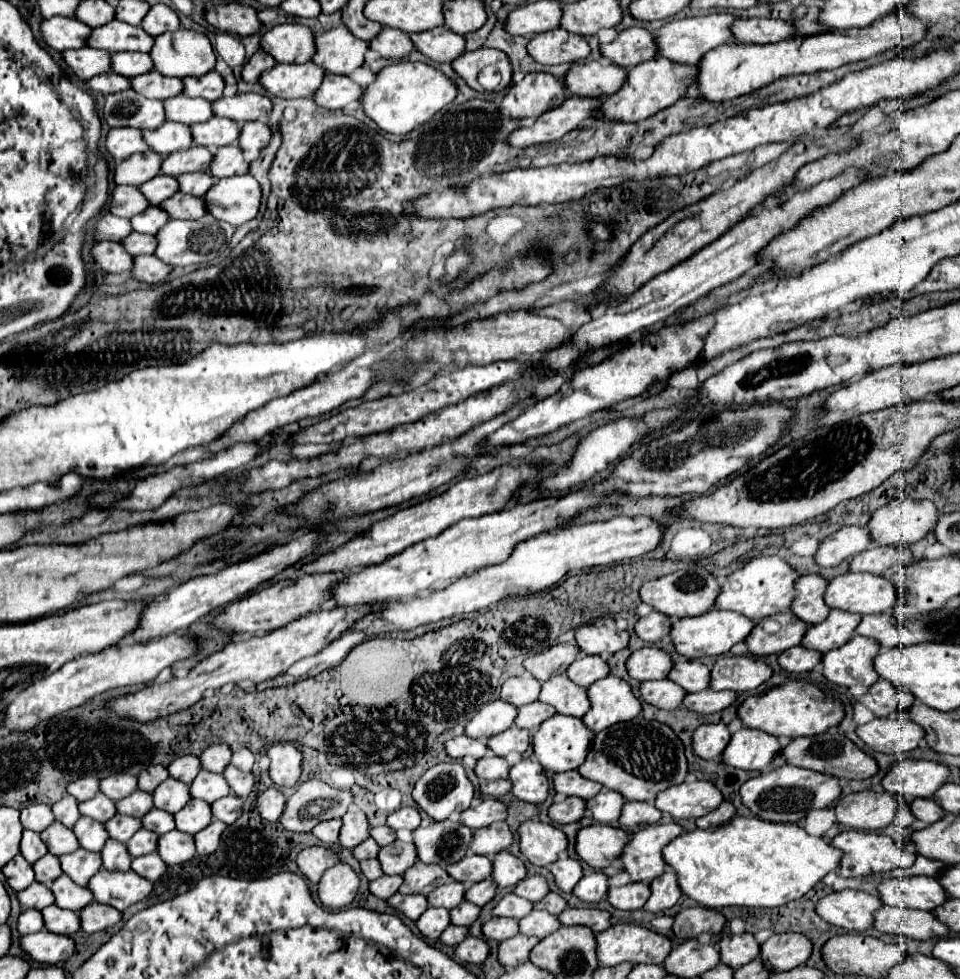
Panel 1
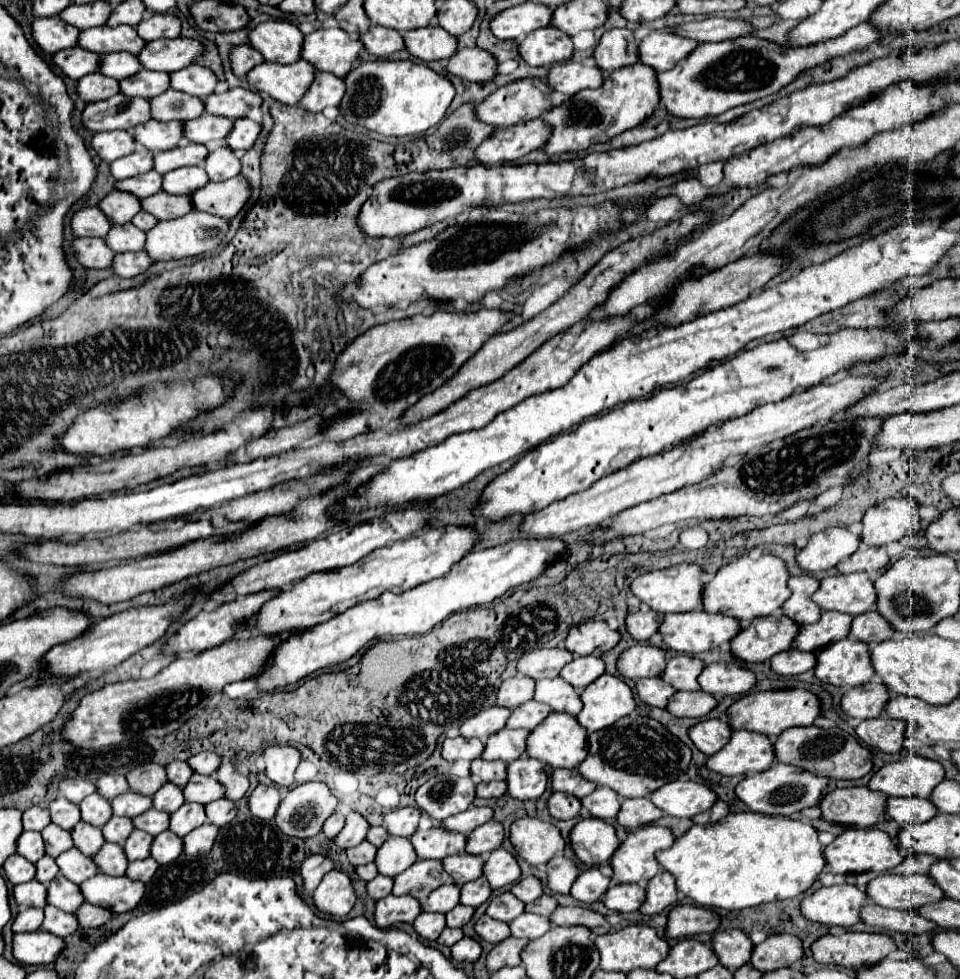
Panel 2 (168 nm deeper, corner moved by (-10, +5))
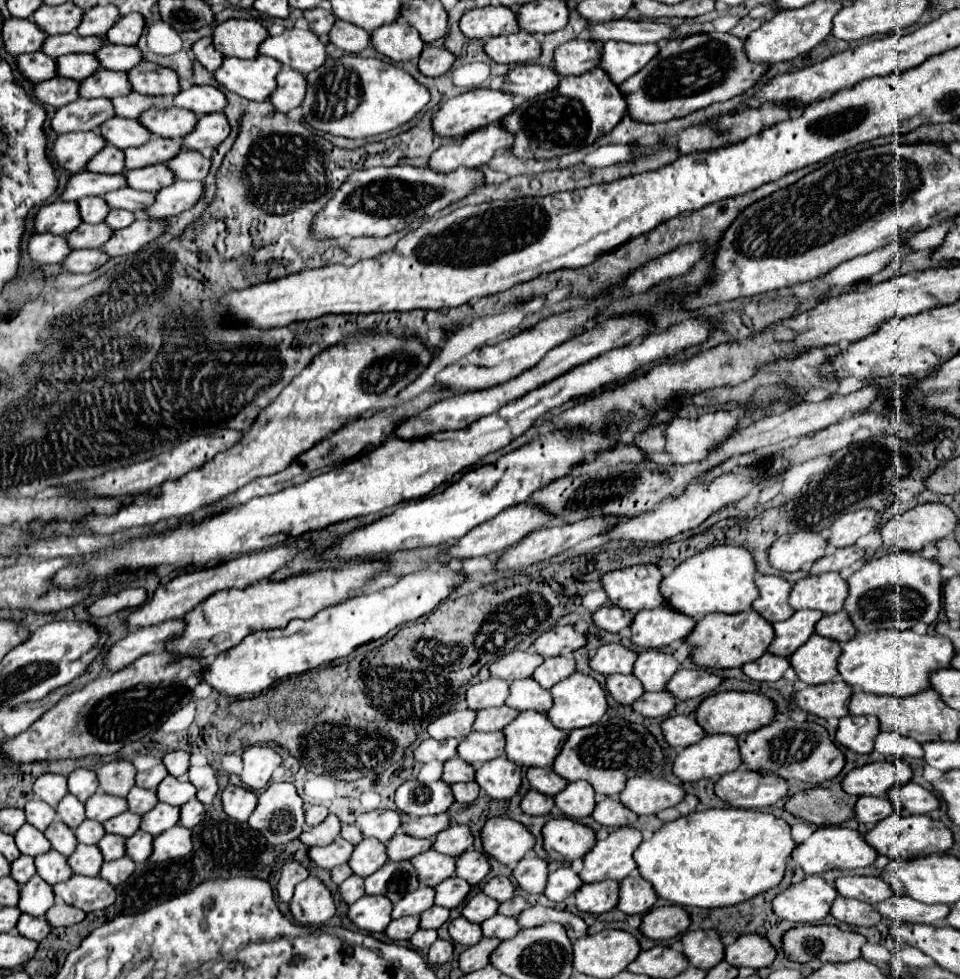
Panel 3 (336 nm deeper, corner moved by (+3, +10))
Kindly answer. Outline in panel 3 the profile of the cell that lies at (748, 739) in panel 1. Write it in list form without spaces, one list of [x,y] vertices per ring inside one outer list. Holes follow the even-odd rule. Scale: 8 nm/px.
[[[706,735],[702,741],[686,747],[674,759],[672,773],[682,781],[718,779],[742,765],[738,737]]]

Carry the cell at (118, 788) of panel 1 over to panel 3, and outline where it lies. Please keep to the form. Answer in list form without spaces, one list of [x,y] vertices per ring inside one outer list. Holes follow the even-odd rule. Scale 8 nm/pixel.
[[[76,769],[68,775],[68,791],[72,795],[76,795],[80,801],[86,801],[88,797],[92,797],[98,789],[98,777],[94,771],[88,769]]]

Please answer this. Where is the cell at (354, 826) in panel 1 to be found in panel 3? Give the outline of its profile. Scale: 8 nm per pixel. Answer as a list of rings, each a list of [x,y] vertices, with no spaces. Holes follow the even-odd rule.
[[[328,815],[328,817],[324,819],[324,823],[320,823],[320,825],[312,827],[312,829],[304,831],[304,833],[300,835],[300,841],[304,841],[308,847],[328,845],[328,843],[332,843],[332,841],[340,835],[340,827],[342,827],[340,819],[338,819],[336,815]]]

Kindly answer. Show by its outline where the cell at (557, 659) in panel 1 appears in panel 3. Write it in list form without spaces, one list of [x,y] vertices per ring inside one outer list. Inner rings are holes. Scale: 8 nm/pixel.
[[[514,651],[498,661],[494,661],[490,665],[490,673],[492,677],[500,677],[508,683],[516,681],[516,679],[524,679],[524,677],[530,677],[532,671],[542,665],[544,657],[540,657],[538,653],[532,653],[532,651]]]

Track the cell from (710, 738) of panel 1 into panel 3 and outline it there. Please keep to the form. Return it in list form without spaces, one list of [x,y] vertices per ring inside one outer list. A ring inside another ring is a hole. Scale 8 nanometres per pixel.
[[[694,715],[668,717],[660,727],[672,747],[688,747],[706,735],[706,731],[696,723]]]

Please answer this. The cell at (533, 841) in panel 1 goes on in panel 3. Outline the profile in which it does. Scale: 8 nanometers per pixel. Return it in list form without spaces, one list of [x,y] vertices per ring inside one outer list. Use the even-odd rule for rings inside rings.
[[[492,817],[482,829],[482,843],[486,855],[504,865],[514,865],[534,849],[536,837],[520,821],[510,817]]]

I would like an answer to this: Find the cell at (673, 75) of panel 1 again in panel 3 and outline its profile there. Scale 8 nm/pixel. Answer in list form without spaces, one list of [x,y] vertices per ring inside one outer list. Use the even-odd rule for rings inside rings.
[[[596,67],[584,75],[562,77],[554,91],[528,99],[510,113],[502,125],[516,135],[512,153],[522,159],[550,159],[592,145],[604,133],[610,133],[626,115],[628,103],[612,77]]]

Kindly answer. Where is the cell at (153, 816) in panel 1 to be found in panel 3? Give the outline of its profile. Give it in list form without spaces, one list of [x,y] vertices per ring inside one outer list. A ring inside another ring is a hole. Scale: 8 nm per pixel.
[[[126,811],[126,813],[120,813],[120,815],[104,821],[104,829],[106,829],[106,833],[132,837],[140,829],[140,821],[142,821],[142,815]]]

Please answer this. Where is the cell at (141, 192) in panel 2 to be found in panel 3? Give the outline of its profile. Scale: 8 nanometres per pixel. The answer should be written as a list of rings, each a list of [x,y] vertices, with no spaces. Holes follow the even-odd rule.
[[[82,171],[70,177],[66,183],[66,189],[60,199],[70,199],[78,201],[80,197],[88,195],[106,195],[110,191],[126,187],[126,175],[116,173],[116,175],[102,175],[102,173],[92,173],[92,171]]]

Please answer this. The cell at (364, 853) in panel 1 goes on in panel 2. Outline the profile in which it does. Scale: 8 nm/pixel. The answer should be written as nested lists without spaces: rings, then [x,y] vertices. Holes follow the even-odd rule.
[[[365,840],[365,842],[361,842],[359,846],[353,846],[353,848],[345,850],[345,854],[347,854],[347,860],[349,860],[353,866],[361,866],[361,864],[369,864],[369,862],[375,860],[377,848]]]

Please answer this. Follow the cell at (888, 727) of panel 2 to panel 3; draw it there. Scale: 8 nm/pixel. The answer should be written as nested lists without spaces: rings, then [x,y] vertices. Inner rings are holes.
[[[846,715],[840,719],[836,741],[856,753],[870,753],[874,749],[874,739],[880,733],[880,721],[874,715]]]

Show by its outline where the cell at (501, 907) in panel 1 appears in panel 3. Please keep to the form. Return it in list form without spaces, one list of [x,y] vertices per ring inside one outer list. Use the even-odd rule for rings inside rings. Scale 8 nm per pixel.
[[[478,893],[474,895],[470,901],[466,901],[466,907],[462,911],[462,915],[474,923],[482,923],[486,921],[488,917],[496,915],[498,913],[498,901],[494,901],[492,897],[484,895],[484,893]]]

